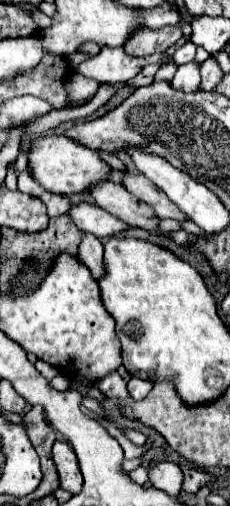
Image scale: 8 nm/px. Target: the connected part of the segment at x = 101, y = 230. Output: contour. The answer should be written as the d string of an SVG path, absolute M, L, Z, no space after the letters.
M88 202L72 206L70 216L74 218L76 226L80 226L80 230L90 232L96 238L118 236L120 232L124 232L128 228L128 224L122 222L120 218L114 218L112 214L108 214L100 206L94 206L94 204L88 204Z

